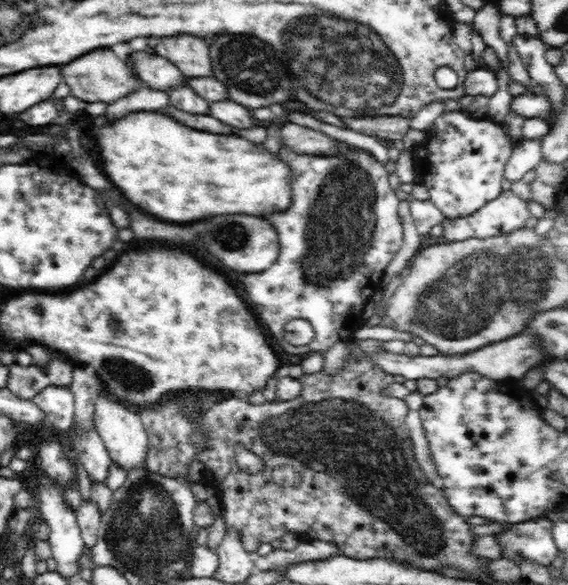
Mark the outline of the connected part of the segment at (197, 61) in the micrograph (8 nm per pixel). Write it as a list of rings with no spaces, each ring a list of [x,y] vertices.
[[[192,33],[160,37],[155,51],[174,63],[186,77],[211,76],[209,47],[204,37]]]

